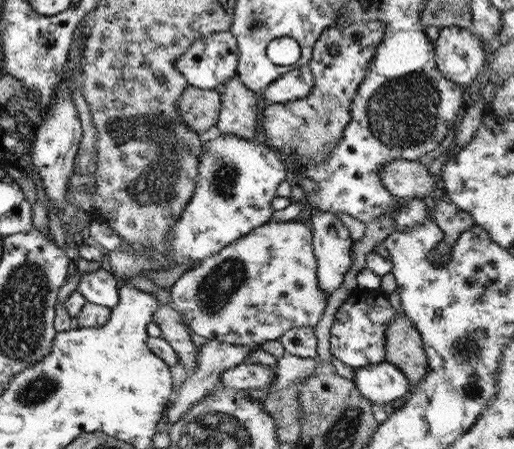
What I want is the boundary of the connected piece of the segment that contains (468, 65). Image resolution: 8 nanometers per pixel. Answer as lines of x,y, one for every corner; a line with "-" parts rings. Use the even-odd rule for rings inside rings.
445,27
433,43
437,70
451,82
467,86
483,72
485,55
479,38
468,28

